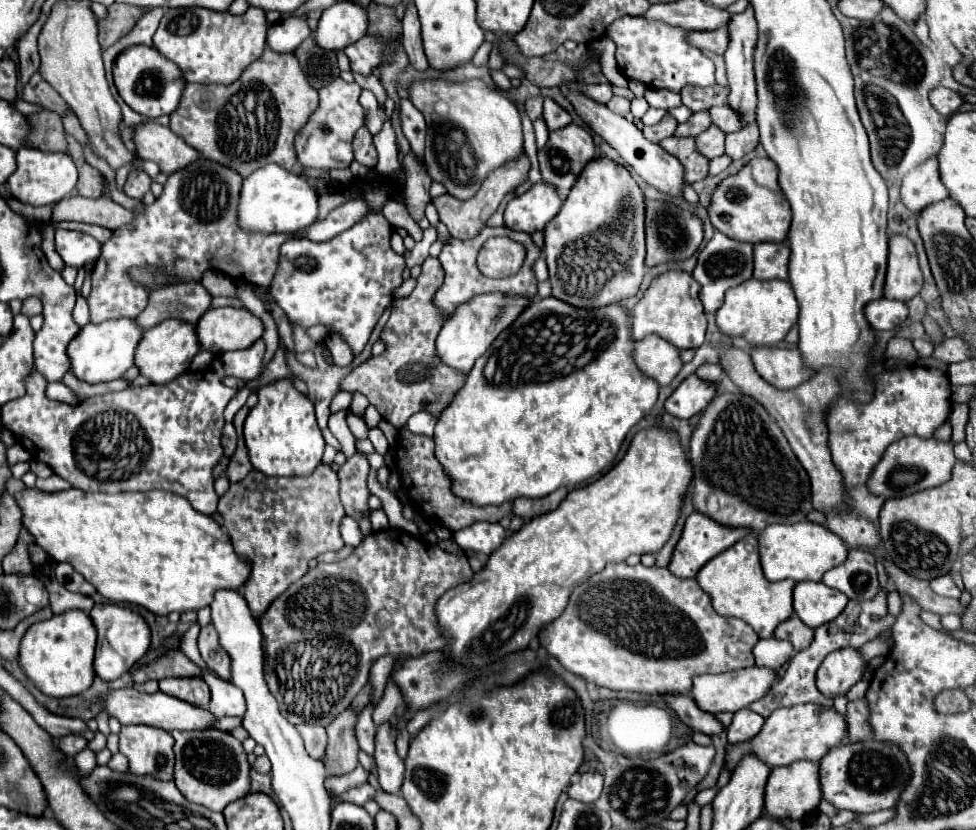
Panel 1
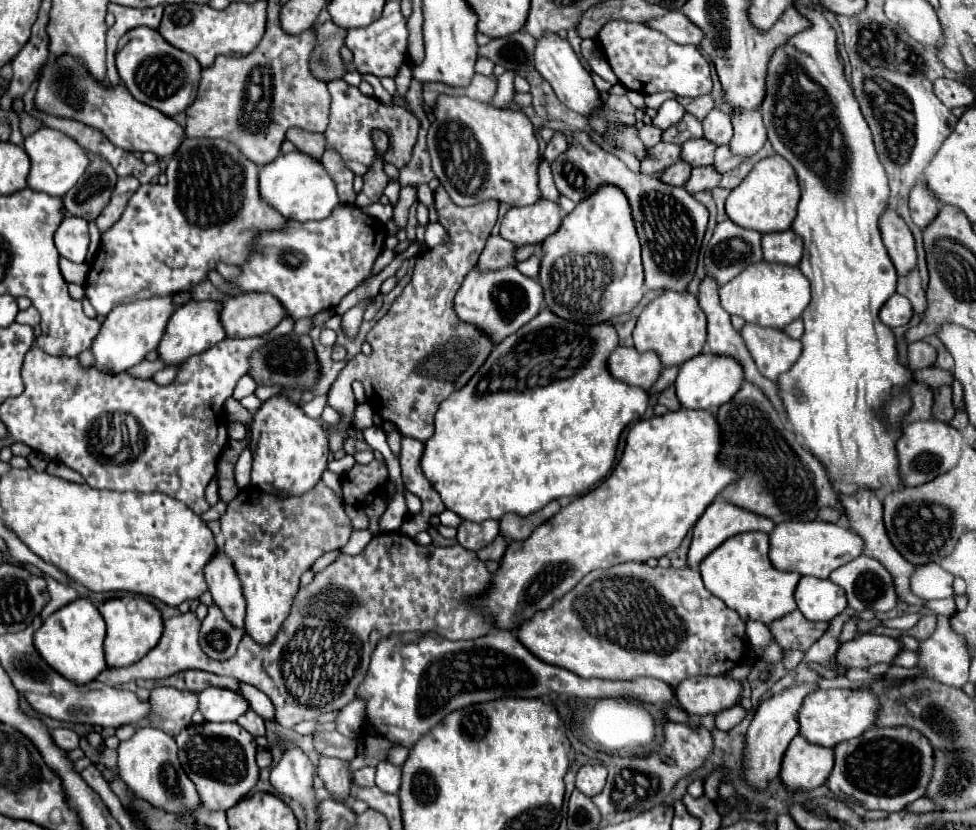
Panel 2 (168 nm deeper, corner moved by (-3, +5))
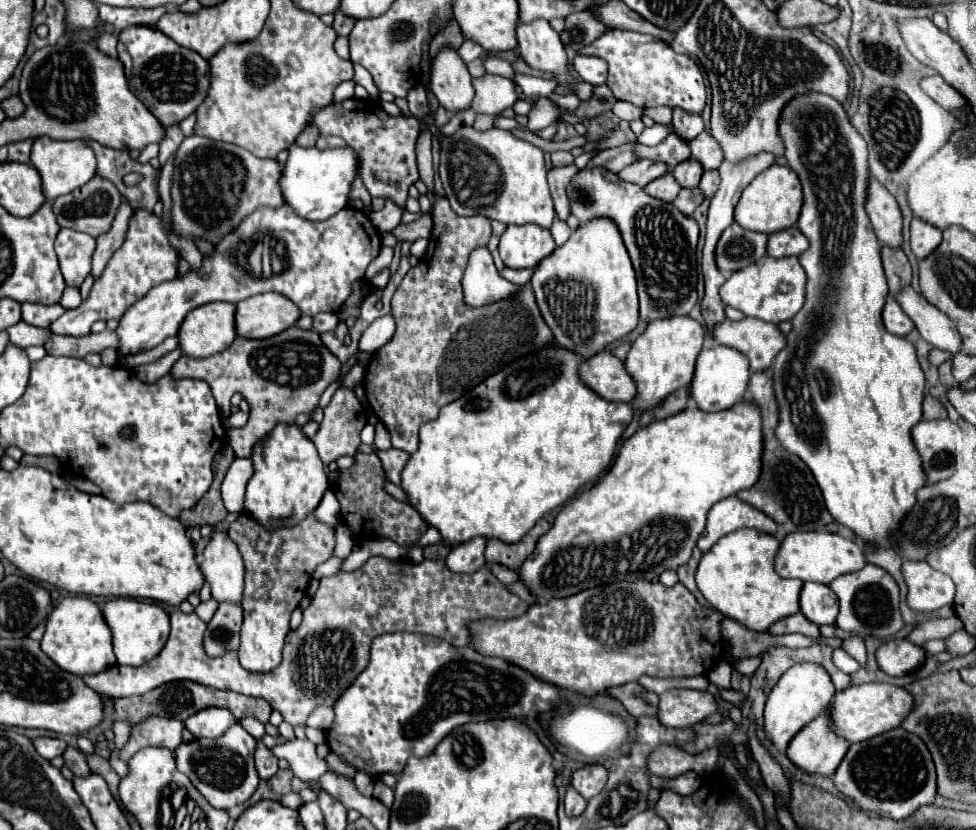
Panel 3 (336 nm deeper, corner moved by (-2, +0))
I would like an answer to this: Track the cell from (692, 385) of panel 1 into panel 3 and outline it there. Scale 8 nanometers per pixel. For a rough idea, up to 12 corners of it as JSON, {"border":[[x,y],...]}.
{"border":[[725,345],[697,359],[689,393],[701,411],[743,399],[749,361]]}

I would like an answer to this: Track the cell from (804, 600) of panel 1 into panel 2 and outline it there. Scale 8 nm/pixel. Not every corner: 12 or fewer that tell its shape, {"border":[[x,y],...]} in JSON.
{"border":[[802,576],[796,604],[808,620],[830,622],[846,610],[832,580]]}

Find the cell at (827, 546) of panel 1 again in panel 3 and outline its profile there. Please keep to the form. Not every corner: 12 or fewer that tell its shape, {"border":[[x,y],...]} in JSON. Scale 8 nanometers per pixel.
{"border":[[795,531],[775,555],[781,577],[831,583],[865,565],[827,531]]}

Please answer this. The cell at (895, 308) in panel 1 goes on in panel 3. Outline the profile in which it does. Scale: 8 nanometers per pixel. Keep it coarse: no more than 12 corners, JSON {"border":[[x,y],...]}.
{"border":[[891,295],[883,307],[883,323],[889,333],[901,335],[915,329]]}

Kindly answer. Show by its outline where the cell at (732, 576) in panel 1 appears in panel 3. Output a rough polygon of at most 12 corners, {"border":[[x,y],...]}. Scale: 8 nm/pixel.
{"border":[[733,531],[697,567],[709,605],[767,631],[799,611],[801,579],[773,569],[779,539]]}

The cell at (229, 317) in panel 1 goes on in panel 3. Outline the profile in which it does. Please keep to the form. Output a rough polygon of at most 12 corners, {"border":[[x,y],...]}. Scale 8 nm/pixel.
{"border":[[279,293],[237,303],[237,337],[273,337],[301,317]]}

